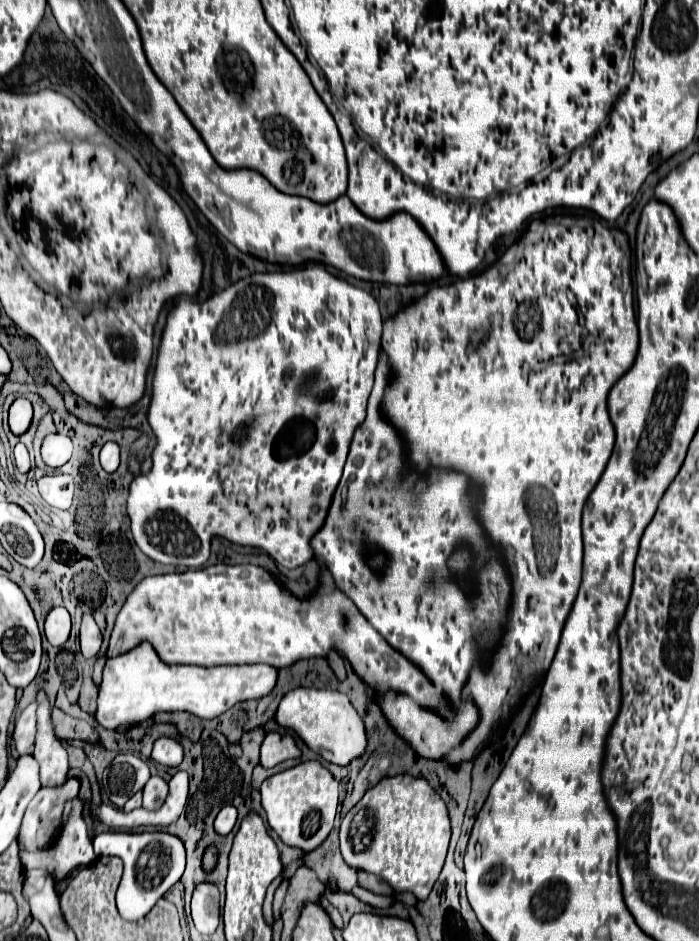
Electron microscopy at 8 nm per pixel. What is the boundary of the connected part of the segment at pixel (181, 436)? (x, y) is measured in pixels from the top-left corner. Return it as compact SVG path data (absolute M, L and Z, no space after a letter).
M320 264L308 265L292 272L252 274L214 294L206 302L179 299L179 302L174 302L166 320L152 382L148 422L158 438L158 444L152 452L152 470L144 476L134 478L128 496L128 516L136 544L148 558L156 562L200 568L210 556L212 536L224 536L236 544L248 544L266 550L284 568L298 568L312 560L310 538L312 534L316 534L316 530L320 530L320 524L324 524L332 494L342 476L352 434L356 426L360 426L366 418L366 402L374 386L374 370L382 336L382 316L378 302L366 290L352 286L342 278L336 278Z

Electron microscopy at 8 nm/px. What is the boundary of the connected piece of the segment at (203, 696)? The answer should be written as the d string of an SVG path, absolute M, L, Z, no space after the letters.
M144 642L136 648L132 648L130 652L116 656L116 658L108 658L106 666L104 666L104 674L102 674L102 682L98 686L98 708L96 708L96 720L100 726L108 728L108 730L116 730L122 724L140 724L144 720L148 720L152 714L156 712L190 712L198 718L216 718L222 712L226 712L228 708L232 708L236 702L244 702L250 698L260 698L264 694L268 694L274 684L276 684L276 668L268 666L268 664L238 664L238 666L212 666L212 668L204 668L204 666L168 666L164 664L154 648Z

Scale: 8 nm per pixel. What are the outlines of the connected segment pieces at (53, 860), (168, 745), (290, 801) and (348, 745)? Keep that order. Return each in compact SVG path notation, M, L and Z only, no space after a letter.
M79 798L72 800L72 812L68 826L64 826L60 838L54 846L38 852L20 852L20 862L24 868L42 868L54 880L62 880L68 872L78 866L90 864L96 854L92 848L92 836L82 817L83 806Z
M158 738L154 742L152 760L156 760L162 766L178 766L182 762L182 746L174 738Z
M308 760L308 762L300 762L284 772L272 774L270 778L266 778L260 786L262 792L262 808L266 810L266 818L270 828L288 844L300 850L314 850L318 848L330 834L332 826L334 826L334 818L336 818L336 808L338 808L338 782L334 780L334 776L320 764L320 760Z
M298 686L284 694L274 720L282 728L294 730L310 750L318 752L324 760L346 766L352 758L362 756L366 748L366 732L362 718L350 704L348 696L328 688L306 688Z

